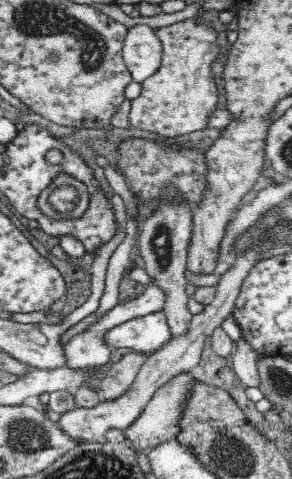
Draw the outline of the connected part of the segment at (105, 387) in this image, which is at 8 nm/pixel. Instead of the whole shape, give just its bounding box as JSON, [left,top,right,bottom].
[95,353,147,401]

